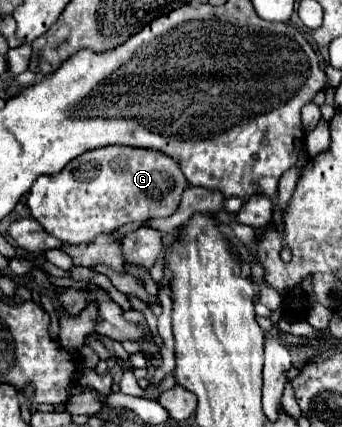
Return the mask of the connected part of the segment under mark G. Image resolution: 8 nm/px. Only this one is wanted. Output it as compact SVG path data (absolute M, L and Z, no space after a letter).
M113 145L75 157L57 175L37 177L27 195L27 205L53 237L77 245L93 241L101 233L111 233L125 223L173 215L185 187L187 179L171 157L151 149Z

